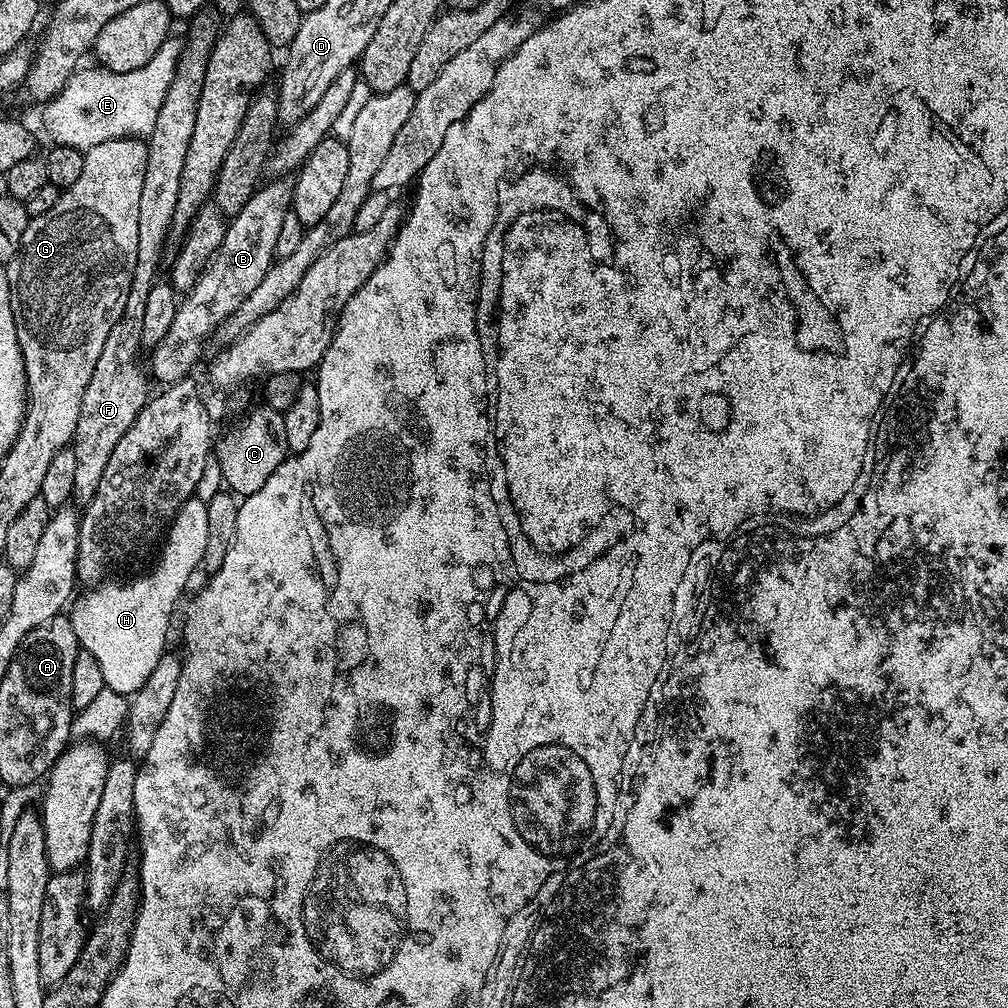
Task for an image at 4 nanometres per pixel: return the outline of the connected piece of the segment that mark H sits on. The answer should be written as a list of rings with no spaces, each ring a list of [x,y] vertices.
[[[193,498],[178,510],[178,514],[163,537],[164,549],[160,561],[152,572],[132,580],[129,584],[108,584],[101,582],[89,587],[80,601],[70,608],[70,619],[74,634],[83,651],[94,654],[102,670],[104,687],[118,694],[131,697],[154,674],[154,666],[166,655],[168,631],[172,628],[172,615],[184,587],[192,575],[203,565],[206,554],[207,533],[206,503]]]

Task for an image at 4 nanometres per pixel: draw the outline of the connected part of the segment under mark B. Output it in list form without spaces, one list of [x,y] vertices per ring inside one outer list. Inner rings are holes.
[[[276,178],[273,184],[257,188],[250,202],[246,202],[240,213],[227,221],[222,246],[218,246],[214,258],[210,258],[202,278],[191,290],[183,293],[166,338],[150,352],[151,375],[156,375],[161,385],[176,384],[189,375],[188,371],[200,360],[204,343],[219,333],[227,319],[259,286],[262,278],[266,278],[266,270],[270,270],[276,260],[274,245],[278,243],[282,221],[292,210],[292,185],[291,179]]]

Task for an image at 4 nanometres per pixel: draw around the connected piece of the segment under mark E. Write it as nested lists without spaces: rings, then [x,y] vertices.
[[[176,38],[162,42],[158,54],[138,70],[111,72],[108,68],[91,66],[73,72],[63,90],[43,105],[44,128],[51,143],[74,146],[85,153],[94,146],[102,146],[102,142],[123,136],[146,138],[154,130],[154,118],[162,110],[166,90],[170,90],[181,47],[181,41]]]

